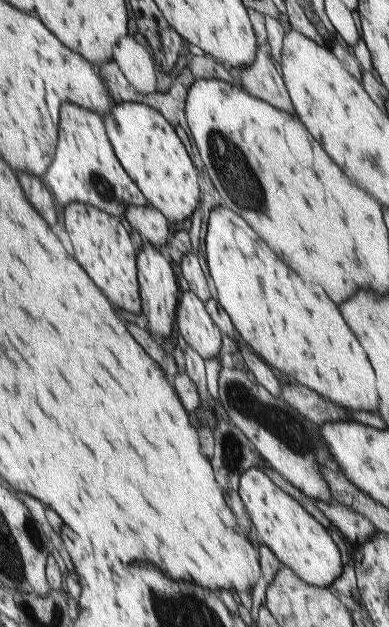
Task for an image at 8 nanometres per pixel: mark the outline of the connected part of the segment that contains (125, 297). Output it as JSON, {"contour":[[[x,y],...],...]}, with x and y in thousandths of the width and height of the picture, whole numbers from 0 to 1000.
{"contour":[[[185,321],[165,330],[170,368],[195,400],[206,426],[231,439],[262,467],[288,474],[288,486],[334,499],[360,499],[355,445],[350,445],[350,400],[334,388],[329,365],[296,344],[221,324]]]}

